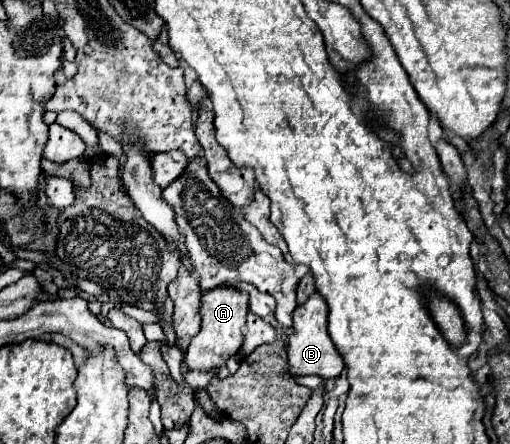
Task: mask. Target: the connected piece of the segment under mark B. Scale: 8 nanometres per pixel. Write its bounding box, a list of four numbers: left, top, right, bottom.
[286,293,344,379]

